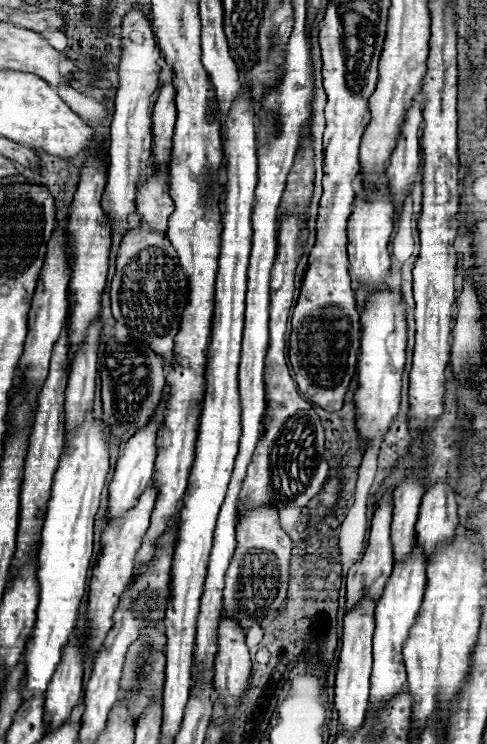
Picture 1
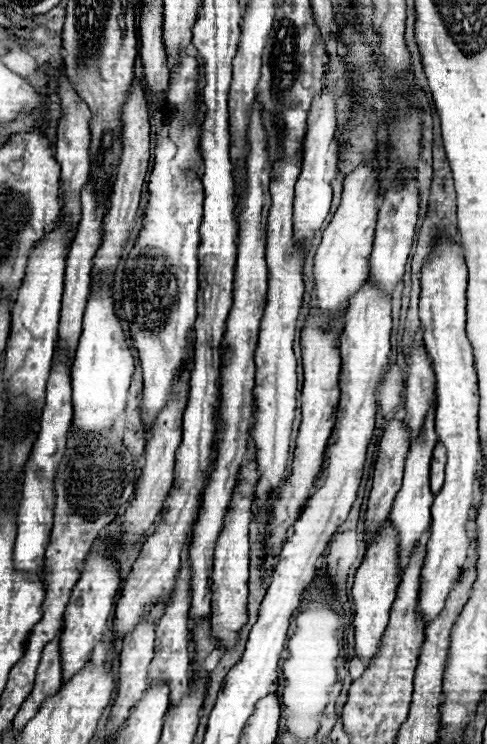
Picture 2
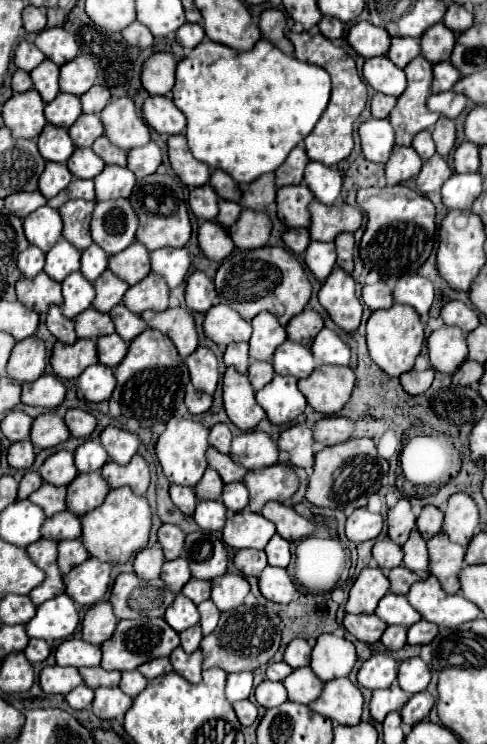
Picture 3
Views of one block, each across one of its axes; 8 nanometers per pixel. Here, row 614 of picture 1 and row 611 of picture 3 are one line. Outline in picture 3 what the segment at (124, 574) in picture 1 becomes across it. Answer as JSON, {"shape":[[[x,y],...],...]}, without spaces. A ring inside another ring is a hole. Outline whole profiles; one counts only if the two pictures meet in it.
{"shape":[[[98,602],[84,614],[82,620],[82,640],[90,644],[102,644],[108,640],[116,630],[118,618],[114,616],[110,602]]]}

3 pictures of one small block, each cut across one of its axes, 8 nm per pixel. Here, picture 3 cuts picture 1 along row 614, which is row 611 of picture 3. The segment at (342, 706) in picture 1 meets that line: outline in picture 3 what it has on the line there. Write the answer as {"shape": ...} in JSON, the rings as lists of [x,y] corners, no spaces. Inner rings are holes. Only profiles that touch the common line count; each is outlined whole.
{"shape":[[[364,568],[354,586],[350,588],[350,598],[346,602],[348,614],[374,614],[382,596],[388,594],[390,582],[380,568]]]}

